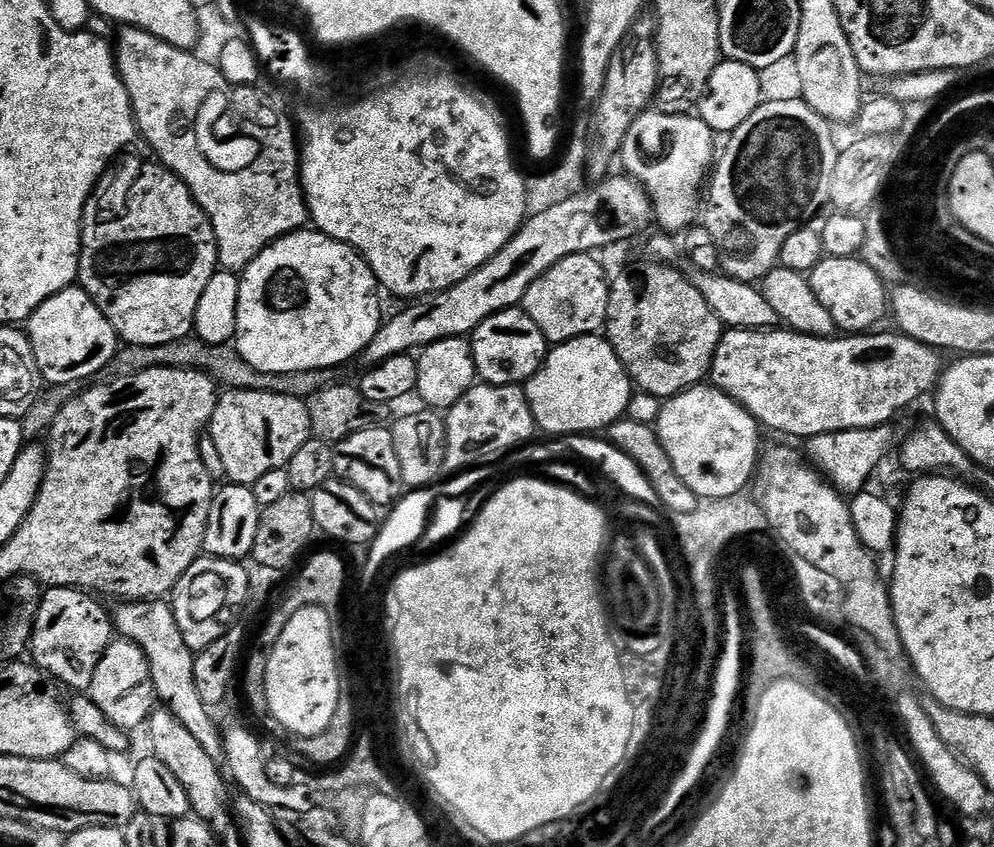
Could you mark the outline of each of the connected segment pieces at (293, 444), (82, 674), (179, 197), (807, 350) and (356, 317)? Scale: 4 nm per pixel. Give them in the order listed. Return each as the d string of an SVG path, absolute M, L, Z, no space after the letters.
M228 390L217 399L215 408L211 409L211 438L218 448L219 457L225 466L225 477L234 484L251 485L262 478L262 474L270 474L270 470L287 468L290 458L302 450L307 440L313 439L310 426L310 414L305 401L290 398L282 394L266 394L254 390Z
M49 587L36 606L30 637L31 659L41 672L65 689L87 690L92 685L94 670L98 670L102 654L114 639L113 617L99 602L95 595L79 588Z
M151 162L132 180L132 172L128 168L116 168L105 172L104 177L96 183L96 189L90 194L90 198L84 207L84 221L82 222L82 238L80 239L80 274L79 287L106 314L110 326L114 326L116 335L125 345L137 344L138 346L162 346L166 342L175 340L187 340L193 335L196 322L198 301L202 298L202 290L206 290L210 278L218 271L220 259L216 249L216 235L210 218L198 206L198 202L190 194L188 187L183 184L171 170L159 162Z
M744 328L725 331L712 359L711 383L720 392L734 397L765 429L773 428L784 436L807 438L859 428L877 428L895 421L896 412L908 408L919 396L933 391L940 378L941 353L914 338L892 332L840 334L835 338L806 336L791 330L748 332Z
M301 230L275 240L240 276L238 290L238 322L234 346L254 366L270 374L286 374L298 370L319 368L339 369L339 364L361 355L378 334L381 289L376 275L364 257L341 240L330 238L324 232Z

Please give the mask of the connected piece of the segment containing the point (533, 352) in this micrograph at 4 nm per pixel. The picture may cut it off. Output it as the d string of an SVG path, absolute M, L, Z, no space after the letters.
M523 307L507 308L482 322L470 337L476 375L485 384L527 385L547 358L550 345L542 330L524 313Z

